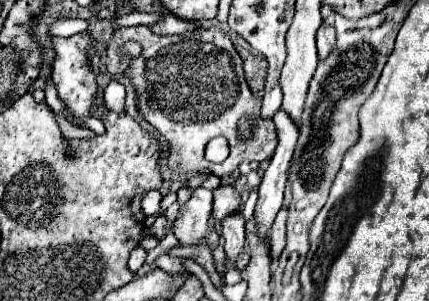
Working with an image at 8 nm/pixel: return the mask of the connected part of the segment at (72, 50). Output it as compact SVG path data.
M79 32L69 38L53 36L53 46L55 46L55 54L57 54L57 58L53 62L53 82L57 86L61 102L71 112L71 116L67 120L75 126L81 126L79 120L91 116L91 108L95 106L95 100L99 94L95 72L89 64L89 50L93 46L93 36L91 36L91 32Z

